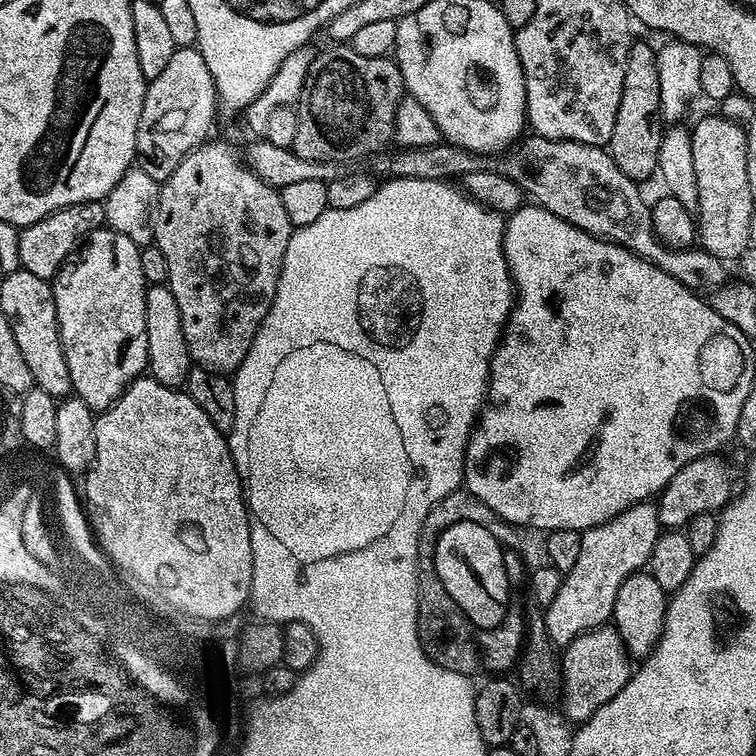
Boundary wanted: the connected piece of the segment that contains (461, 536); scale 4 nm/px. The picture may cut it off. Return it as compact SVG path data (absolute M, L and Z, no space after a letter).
M456 520L440 532L436 549L432 552L431 567L442 578L446 594L458 602L462 614L473 629L498 628L508 616L508 564L496 536L484 524L476 520Z

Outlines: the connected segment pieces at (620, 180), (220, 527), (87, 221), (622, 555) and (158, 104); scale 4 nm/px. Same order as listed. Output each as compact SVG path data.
M528 134L517 140L511 148L495 154L462 150L462 146L454 146L447 142L421 148L397 147L396 152L392 151L381 150L371 157L370 163L373 168L371 171L377 177L452 182L478 170L497 172L509 176L547 212L552 212L563 220L569 220L571 224L578 226L583 232L589 232L591 236L599 236L601 240L608 240L612 244L621 244L626 250L666 270L670 278L678 278L678 282L682 282L690 289L711 290L720 287L729 279L728 272L724 269L727 268L725 261L704 251L703 247L668 248L661 244L652 221L649 201L647 199L644 201L644 196L640 193L641 185L626 178L626 174L618 170L607 147L569 140L551 140Z
M151 374L140 376L133 384L131 384L125 392L112 403L111 408L101 411L96 418L94 426L94 442L96 449L94 450L94 462L88 469L84 480L84 500L88 503L86 508L87 519L90 521L91 530L95 535L96 543L99 544L101 550L109 557L112 563L125 577L133 576L138 583L144 588L153 588L166 603L172 608L177 608L177 613L196 616L198 619L220 622L227 616L232 616L240 607L249 603L252 595L252 543L250 542L250 526L248 525L248 505L244 499L244 486L239 467L232 457L232 449L228 447L225 433L219 432L214 426L214 422L210 422L210 418L206 418L206 414L202 410L202 406L198 406L198 402L194 402L194 398L190 398L190 394L186 390L171 388L170 386L162 386L162 382L158 382Z
M98 200L78 202L74 206L59 208L38 222L25 224L20 228L20 237L18 238L20 266L38 278L51 281L61 268L69 263L70 257L87 241L88 237L96 229L105 227L105 224L104 206Z
M645 502L622 510L622 514L610 518L610 522L585 528L580 533L582 547L575 565L563 573L557 597L544 616L545 629L553 645L567 646L584 632L603 628L611 621L614 598L618 598L622 582L630 578L630 574L647 569L661 531L655 503Z
M199 47L177 48L174 58L170 58L169 64L162 69L158 78L147 81L144 90L144 101L142 102L142 118L138 118L138 130L136 131L136 155L138 166L150 178L165 181L178 170L182 158L190 154L202 143L209 139L208 131L216 120L218 113L218 101L216 98L216 87L210 69L206 67L206 58L202 58Z

